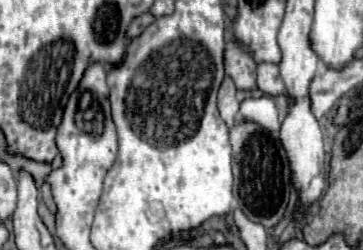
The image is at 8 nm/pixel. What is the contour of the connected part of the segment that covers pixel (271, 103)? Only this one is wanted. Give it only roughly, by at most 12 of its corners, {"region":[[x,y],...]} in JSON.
{"region":[[267,95],[240,103],[244,121],[280,129],[275,99]]}

